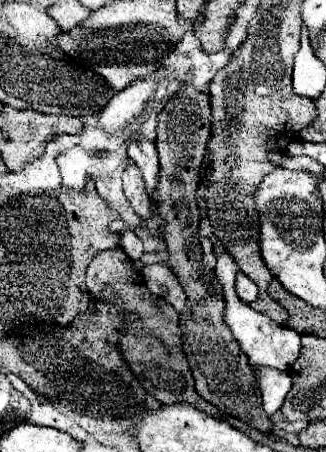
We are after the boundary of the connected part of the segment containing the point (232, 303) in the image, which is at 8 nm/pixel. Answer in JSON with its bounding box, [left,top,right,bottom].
[200,238,300,372]

